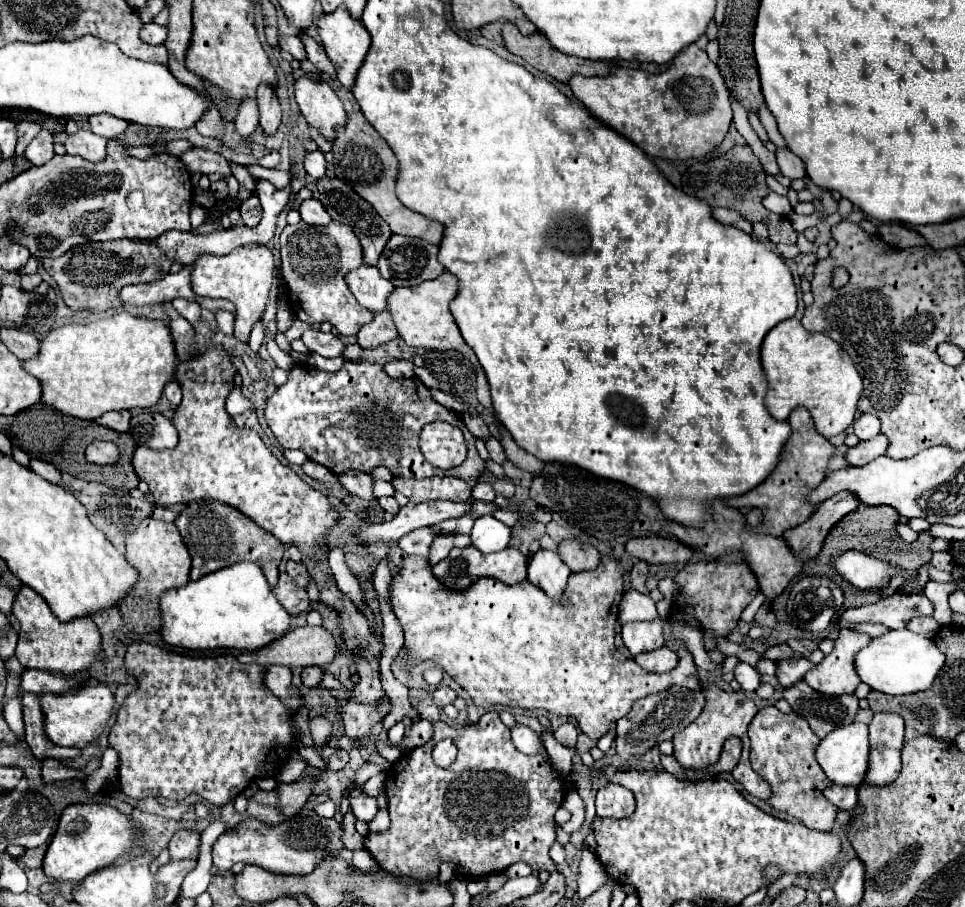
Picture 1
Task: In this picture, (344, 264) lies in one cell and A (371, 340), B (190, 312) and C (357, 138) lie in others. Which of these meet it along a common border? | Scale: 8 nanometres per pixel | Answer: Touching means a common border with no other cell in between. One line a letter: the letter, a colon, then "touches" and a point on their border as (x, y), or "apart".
A: touches (365, 324)
B: apart
C: apart

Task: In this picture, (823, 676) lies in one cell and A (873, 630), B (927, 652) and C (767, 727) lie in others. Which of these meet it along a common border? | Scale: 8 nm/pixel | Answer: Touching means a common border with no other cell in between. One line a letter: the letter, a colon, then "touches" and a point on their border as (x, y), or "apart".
A: touches (860, 632)
B: touches (854, 660)
C: apart

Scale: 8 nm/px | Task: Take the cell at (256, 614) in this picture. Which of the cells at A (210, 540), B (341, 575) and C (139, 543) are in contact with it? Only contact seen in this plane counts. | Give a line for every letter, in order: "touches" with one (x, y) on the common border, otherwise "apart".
A: touches (233, 564)
B: apart
C: touches (159, 602)

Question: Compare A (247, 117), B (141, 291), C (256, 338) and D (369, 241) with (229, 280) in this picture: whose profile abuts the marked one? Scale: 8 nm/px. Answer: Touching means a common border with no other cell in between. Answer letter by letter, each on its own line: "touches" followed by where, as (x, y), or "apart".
A: apart
B: touches (190, 282)
C: touches (251, 331)
D: apart

